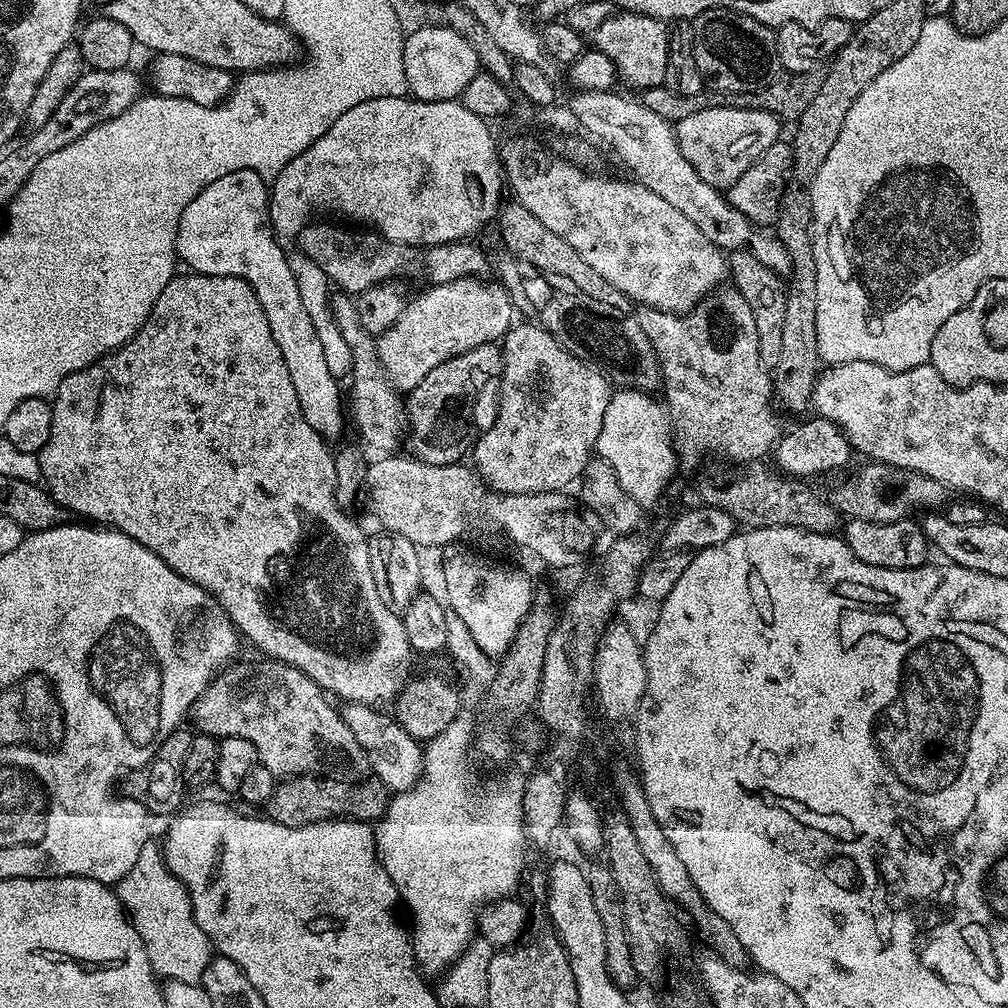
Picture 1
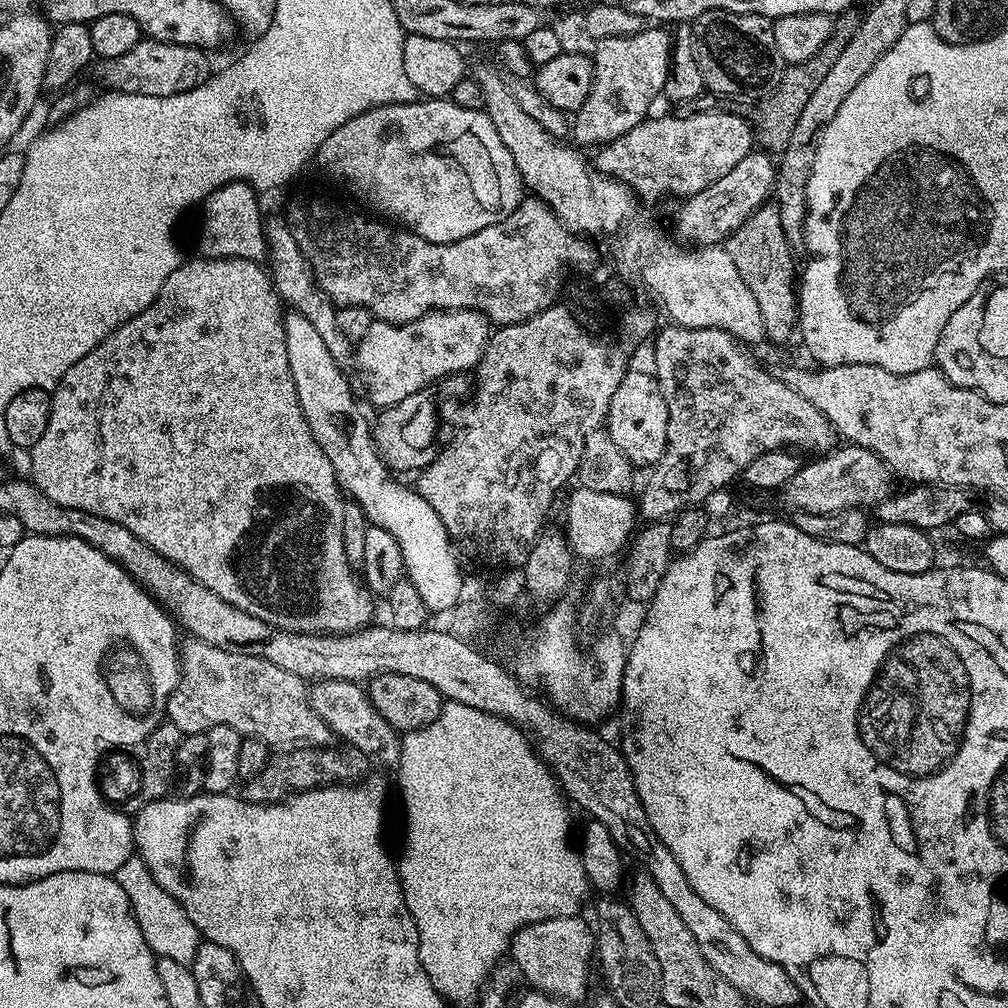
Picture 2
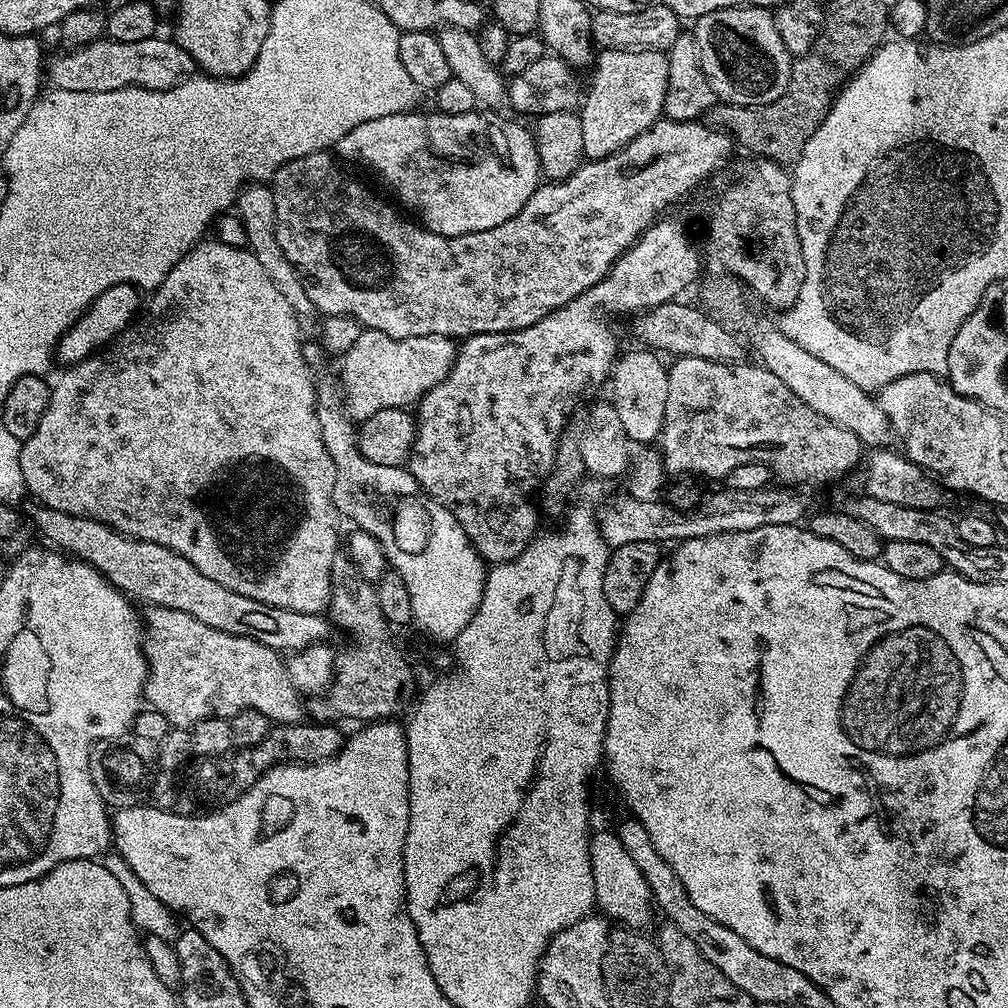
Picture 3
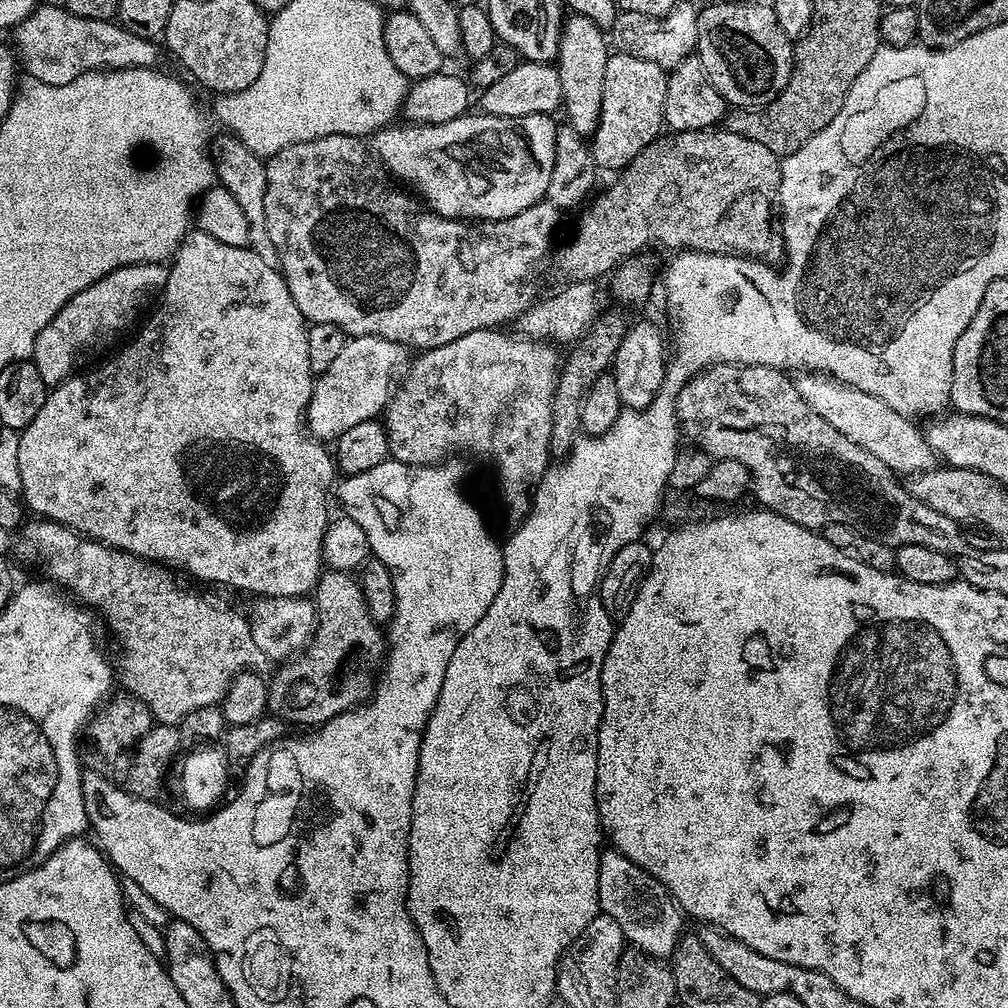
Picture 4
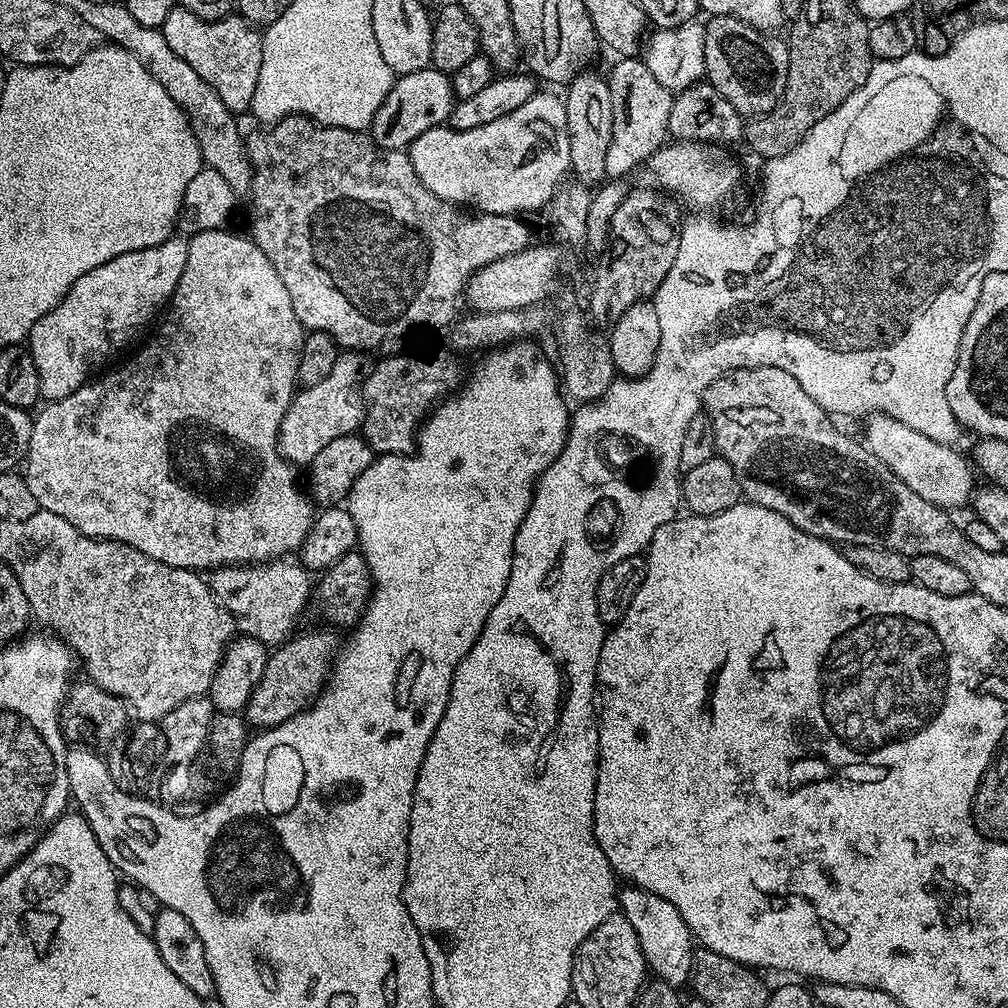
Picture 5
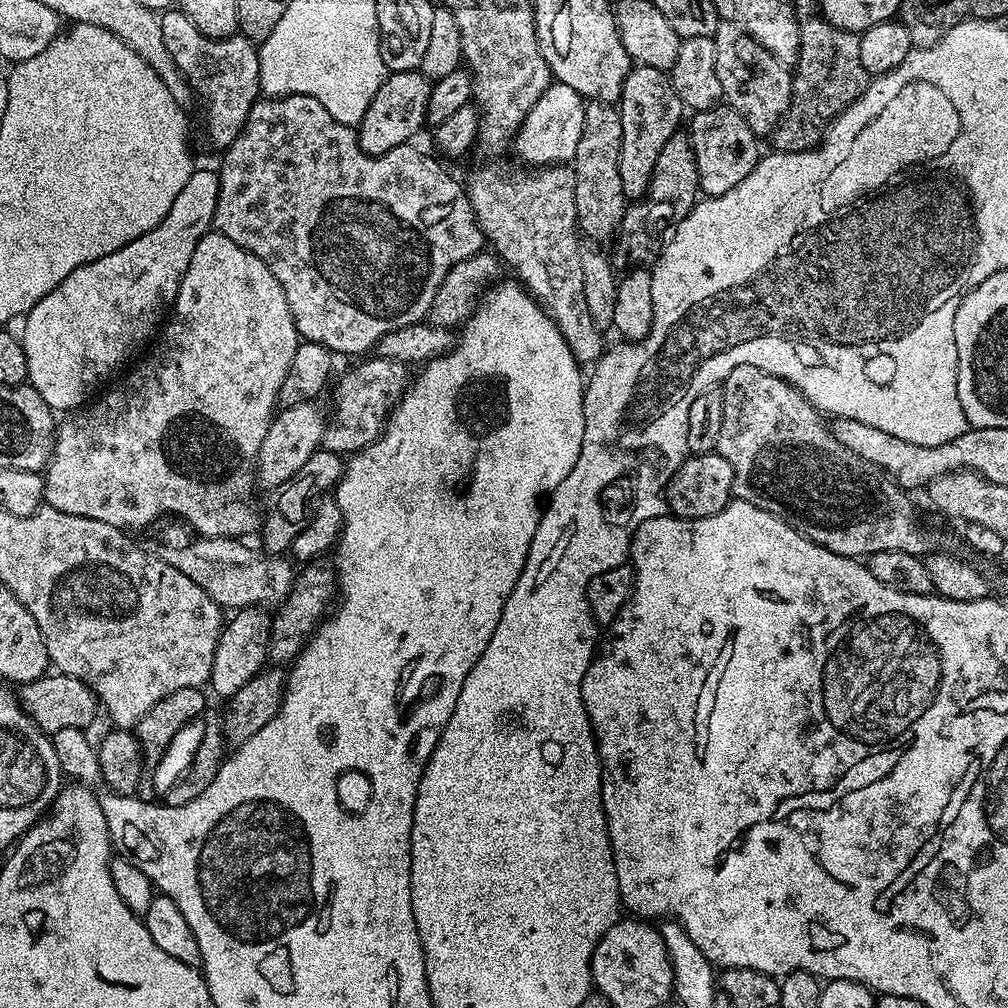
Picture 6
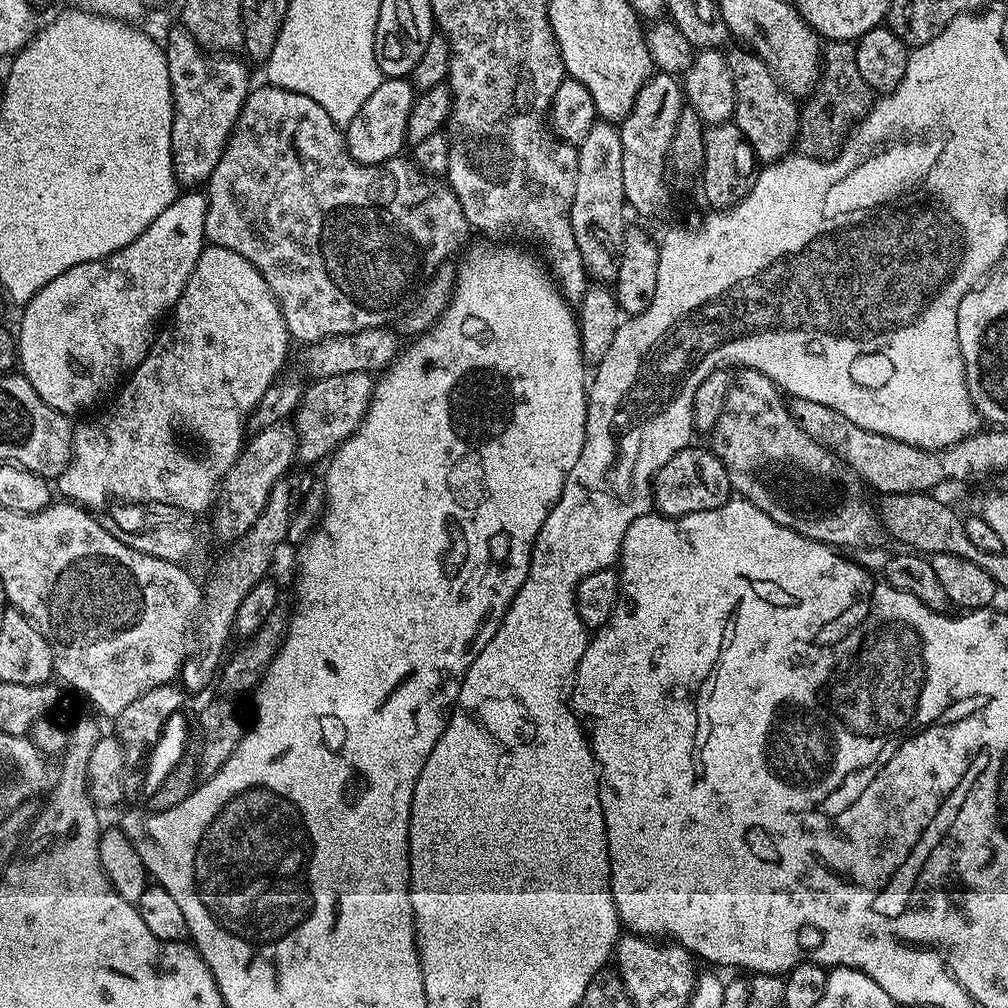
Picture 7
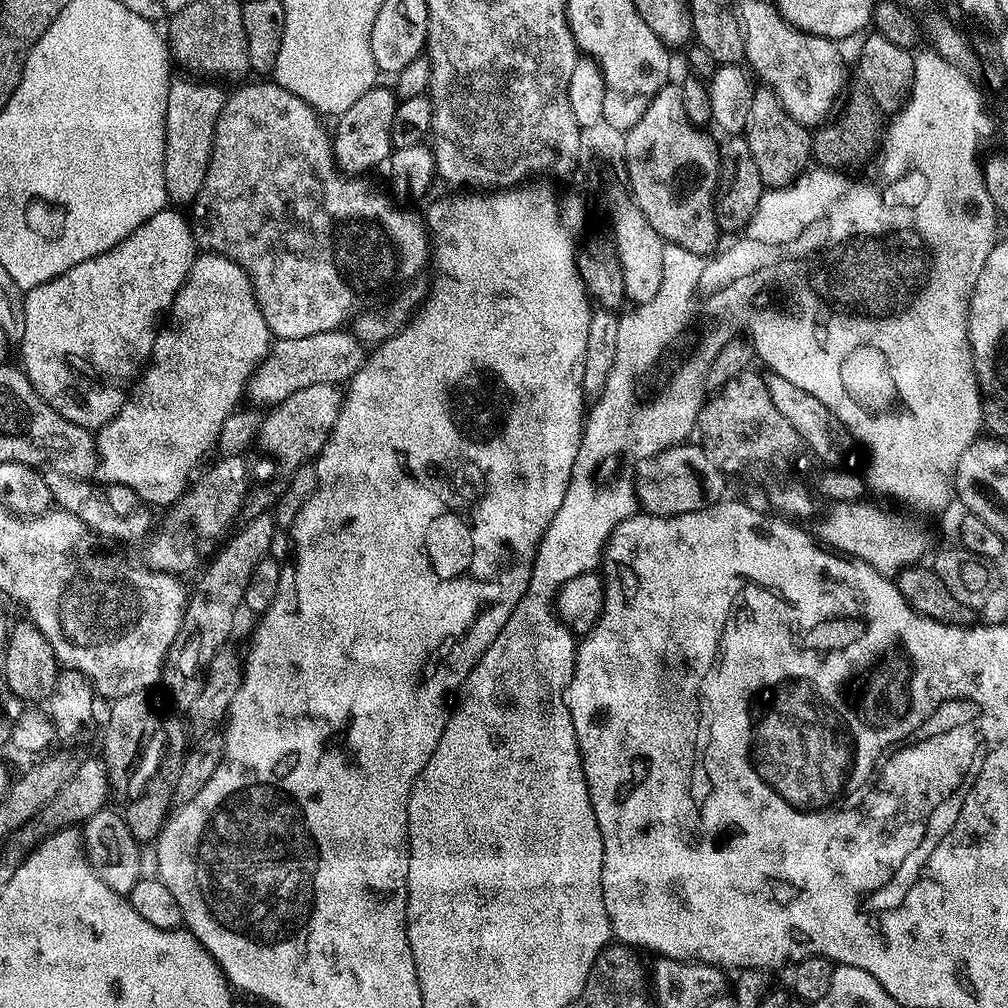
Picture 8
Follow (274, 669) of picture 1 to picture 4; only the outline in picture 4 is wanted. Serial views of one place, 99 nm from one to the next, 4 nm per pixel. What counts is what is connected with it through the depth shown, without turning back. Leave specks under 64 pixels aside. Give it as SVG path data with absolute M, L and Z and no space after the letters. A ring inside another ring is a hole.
M36 518L36 519L33 519L33 521L34 521L33 524L31 524L31 522L25 523L23 525L22 531L19 533L19 535L21 534L21 536L20 536L20 541L18 541L16 544L17 554L20 555L21 558L24 559L26 563L33 564L33 566L36 567L37 570L40 571L42 575L44 575L41 577L47 578L49 581L51 581L51 583L53 585L59 586L61 589L69 588L69 590L68 589L64 589L64 590L67 590L69 593L71 593L71 595L73 597L75 597L75 599L77 601L79 601L79 603L81 605L83 605L83 607L85 607L89 610L94 610L95 615L97 617L99 617L99 619L101 616L101 618L104 619L106 623L108 623L108 628L110 631L112 631L113 638L116 639L118 643L120 643L120 648L121 648L120 668L119 668L119 664L118 664L119 683L120 683L120 680L122 683L124 683L124 684L121 684L123 691L128 692L132 696L137 696L138 698L142 698L142 702L146 702L146 706L150 706L150 710L152 711L152 719L153 719L153 721L155 721L155 723L179 725L180 721L182 721L186 718L186 714L190 714L190 710L202 710L202 706L210 706L211 704L219 705L221 703L221 701L223 701L224 695L228 693L228 688L230 687L230 685L232 685L232 680L234 679L234 677L236 675L239 674L239 672L246 672L249 670L259 669L261 667L259 664L265 663L266 657L264 657L264 655L262 654L262 650L258 650L258 646L254 646L254 634L252 633L252 625L251 625L249 617L247 615L239 616L238 613L234 612L230 608L223 608L223 606L220 604L211 604L211 602L208 601L206 597L199 596L198 593L191 592L191 590L188 588L180 588L179 582L176 581L174 577L167 576L167 574L164 573L167 571L161 570L159 567L153 566L147 560L141 560L140 557L138 557L138 556L131 556L131 554L129 554L128 552L121 552L119 548L109 548L108 545L99 543L91 538L83 540L83 539L81 539L81 537L79 535L77 535L77 533L73 532L72 529L66 527L65 524L56 524L52 520L45 520L43 518Z

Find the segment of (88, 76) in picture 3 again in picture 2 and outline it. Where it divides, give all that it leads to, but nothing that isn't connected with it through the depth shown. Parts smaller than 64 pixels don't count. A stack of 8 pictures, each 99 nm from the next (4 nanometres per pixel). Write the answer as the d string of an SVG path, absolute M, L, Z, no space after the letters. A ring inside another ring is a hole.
M141 38L138 46L122 58L100 60L95 65L96 76L105 84L105 89L126 94L142 94L166 98L170 94L182 94L205 83L210 75L205 49L191 48L181 44L163 44L160 40Z

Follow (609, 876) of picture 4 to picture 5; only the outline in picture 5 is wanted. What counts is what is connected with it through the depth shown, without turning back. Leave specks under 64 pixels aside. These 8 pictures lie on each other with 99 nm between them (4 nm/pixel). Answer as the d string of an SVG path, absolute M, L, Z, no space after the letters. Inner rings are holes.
M629 885L619 891L618 908L638 934L639 945L642 946L649 971L674 989L679 989L683 983L685 985L692 975L694 937L677 907L656 894Z

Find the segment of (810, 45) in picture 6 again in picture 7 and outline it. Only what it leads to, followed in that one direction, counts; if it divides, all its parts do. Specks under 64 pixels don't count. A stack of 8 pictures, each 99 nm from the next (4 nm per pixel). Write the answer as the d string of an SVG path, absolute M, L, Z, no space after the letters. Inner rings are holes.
M828 42L822 48L822 77L816 86L808 105L803 105L800 114L800 134L798 152L802 156L811 156L813 160L834 160L840 154L850 133L867 116L874 103L872 87L862 78L856 61L856 44L852 42Z

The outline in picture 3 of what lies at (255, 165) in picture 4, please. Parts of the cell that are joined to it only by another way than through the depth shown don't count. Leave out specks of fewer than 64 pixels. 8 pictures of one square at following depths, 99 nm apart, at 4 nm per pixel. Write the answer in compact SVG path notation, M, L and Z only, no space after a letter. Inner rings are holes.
M249 182L245 184L236 196L234 212L235 215L239 216L242 226L246 230L248 251L254 254L254 258L258 258L258 263L262 265L262 270L266 270L266 274L270 274L270 282L274 282L274 286L278 286L278 291L282 294L282 298L286 298L286 302L290 302L290 306L295 310L297 316L307 318L308 315L313 315L314 309L310 298L306 294L299 272L286 258L286 254L282 254L282 246L278 246L274 194L271 187L264 182Z

